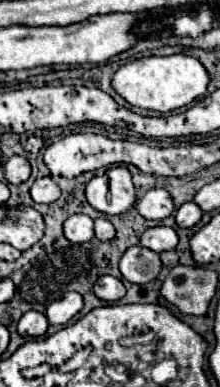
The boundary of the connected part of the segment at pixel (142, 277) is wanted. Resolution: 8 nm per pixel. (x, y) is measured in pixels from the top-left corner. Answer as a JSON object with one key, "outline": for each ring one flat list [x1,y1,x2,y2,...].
{"outline":[[131,246,119,260,119,270,125,280,135,284,145,284,157,278,161,272,161,260,159,254,143,248,143,246]]}

